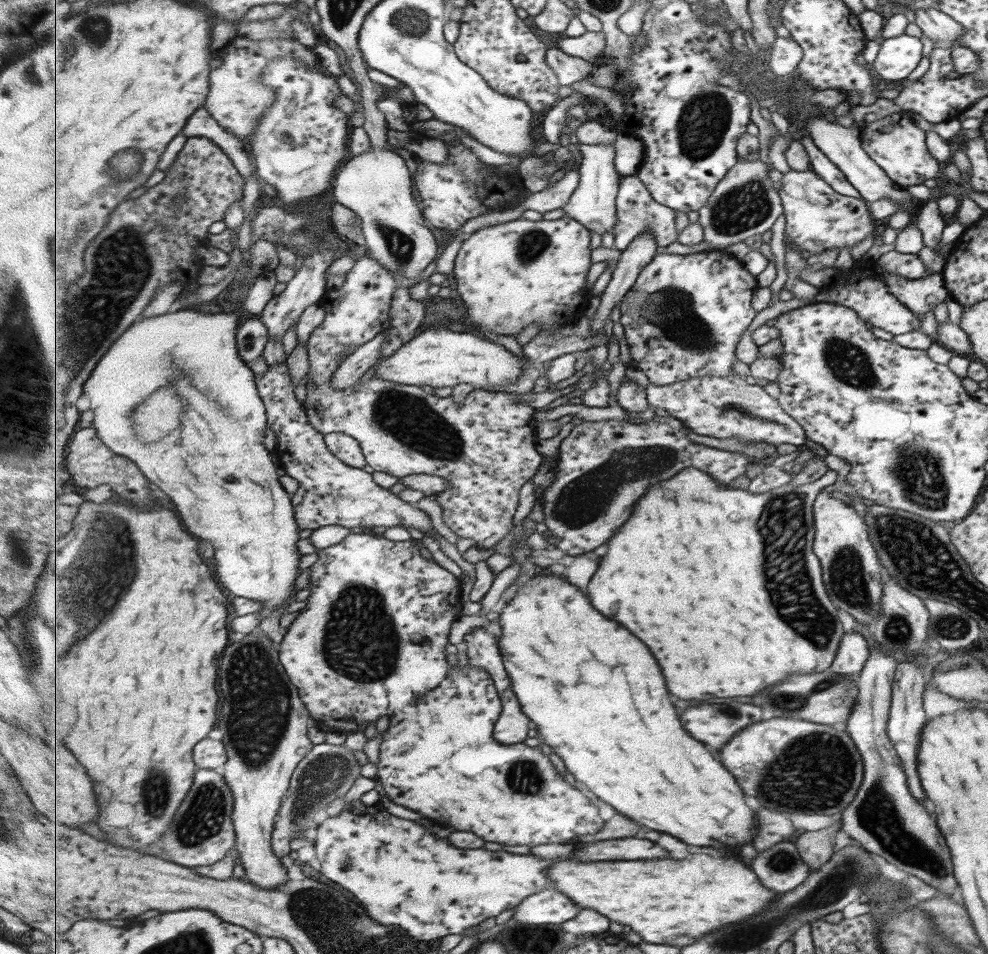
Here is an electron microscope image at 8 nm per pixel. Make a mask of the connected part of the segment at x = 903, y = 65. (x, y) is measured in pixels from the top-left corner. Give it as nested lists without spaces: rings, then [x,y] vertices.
[[[905,33],[879,40],[879,50],[872,62],[873,70],[883,80],[904,82],[921,60],[921,42]]]

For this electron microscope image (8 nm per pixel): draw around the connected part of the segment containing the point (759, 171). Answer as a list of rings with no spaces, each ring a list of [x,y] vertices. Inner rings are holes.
[[[740,160],[717,185],[707,204],[699,210],[699,219],[704,226],[704,241],[712,250],[724,250],[731,244],[737,244],[737,232],[759,228],[767,232],[773,228],[777,218],[784,214],[784,204],[779,190],[775,190],[773,180],[769,178],[769,165],[759,160]]]

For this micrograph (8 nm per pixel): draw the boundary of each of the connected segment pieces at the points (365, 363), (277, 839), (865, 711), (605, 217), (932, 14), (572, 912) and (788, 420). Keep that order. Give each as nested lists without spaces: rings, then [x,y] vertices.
[[[383,333],[377,335],[377,339],[359,347],[349,355],[332,376],[333,389],[343,390],[355,387],[355,384],[363,378],[363,374],[378,363],[386,336],[387,334]]]
[[[328,743],[316,744],[313,750],[300,762],[290,782],[290,795],[284,799],[280,808],[280,820],[272,837],[272,845],[281,857],[292,850],[291,842],[303,837],[303,833],[314,833],[320,824],[315,822],[315,814],[327,808],[337,798],[345,796],[355,780],[361,776],[360,757],[345,745]]]
[[[871,650],[855,676],[856,697],[844,730],[863,759],[863,780],[852,803],[841,812],[840,828],[871,855],[881,856],[896,869],[937,889],[938,896],[948,896],[956,886],[950,852],[947,852],[933,815],[927,814],[923,804],[917,803],[909,794],[899,757],[886,735],[895,667],[892,657]]]
[[[615,143],[605,145],[579,145],[581,154],[583,154],[583,164],[579,168],[579,186],[569,199],[569,202],[563,206],[564,216],[574,218],[581,224],[589,227],[589,230],[605,234],[613,230],[617,224],[617,194],[619,194],[619,184],[622,177],[616,169],[616,147]]]
[[[920,8],[914,11],[915,24],[921,29],[923,36],[934,42],[936,46],[951,49],[956,46],[964,28],[950,16],[934,8]]]
[[[549,888],[535,896],[529,896],[527,900],[517,905],[512,918],[525,924],[561,925],[575,918],[581,909],[562,892]]]
[[[739,374],[730,376],[701,376],[682,380],[668,386],[650,384],[646,389],[648,403],[666,410],[682,420],[693,432],[715,438],[736,438],[745,442],[765,442],[774,447],[779,444],[805,444],[808,436],[804,426],[797,422],[763,387],[747,384]]]

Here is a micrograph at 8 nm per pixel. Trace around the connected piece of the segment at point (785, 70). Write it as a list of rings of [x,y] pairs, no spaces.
[[[779,37],[772,48],[769,66],[775,75],[787,76],[796,72],[803,57],[803,47],[793,37]]]

